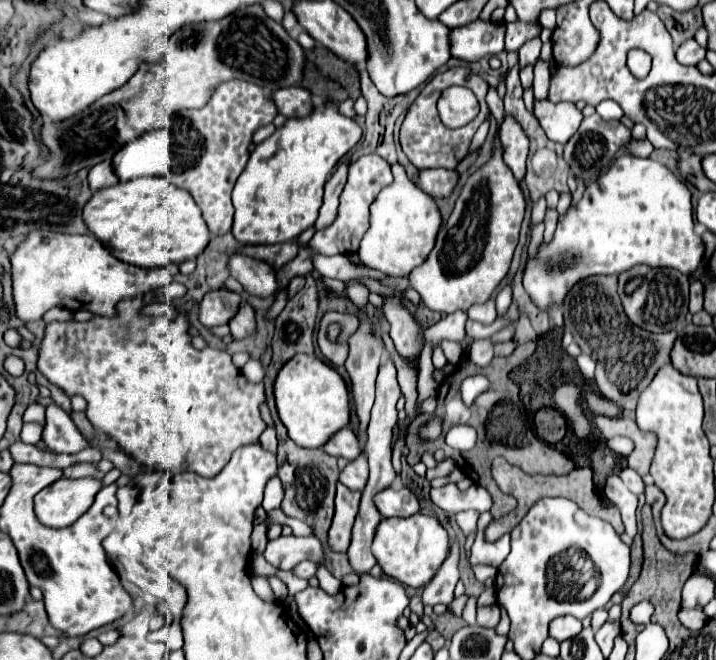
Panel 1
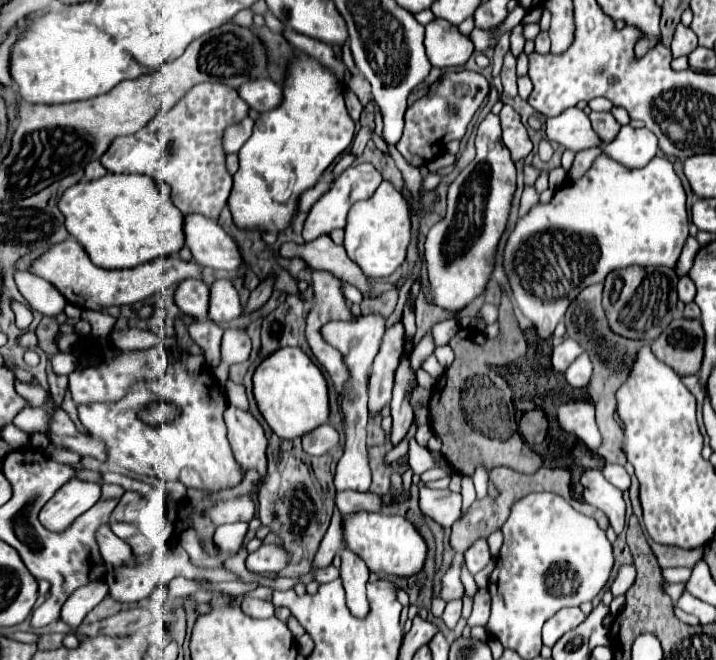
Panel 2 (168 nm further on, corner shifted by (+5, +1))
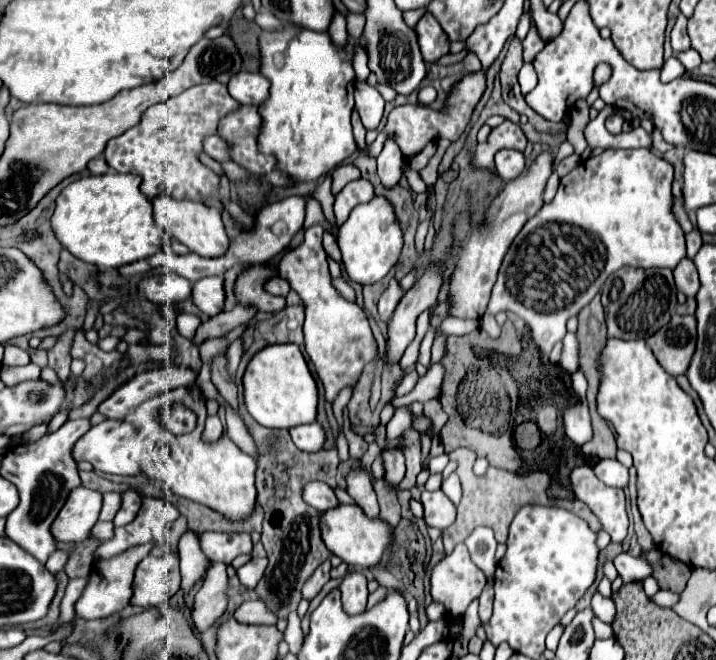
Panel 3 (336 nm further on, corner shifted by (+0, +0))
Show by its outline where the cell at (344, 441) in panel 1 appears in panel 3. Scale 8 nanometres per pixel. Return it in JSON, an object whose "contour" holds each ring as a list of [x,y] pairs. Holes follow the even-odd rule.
{"contour":[[[317,422],[303,424],[299,428],[291,428],[289,434],[291,434],[291,440],[295,442],[295,446],[303,452],[317,452],[319,448],[323,448],[323,442],[325,442],[325,432]]]}

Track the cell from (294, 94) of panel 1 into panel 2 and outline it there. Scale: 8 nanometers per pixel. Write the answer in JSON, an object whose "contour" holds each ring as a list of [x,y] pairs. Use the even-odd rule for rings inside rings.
{"contour":[[[254,79],[250,83],[244,83],[238,93],[258,113],[272,111],[278,107],[278,103],[282,103],[282,87],[272,79]]]}

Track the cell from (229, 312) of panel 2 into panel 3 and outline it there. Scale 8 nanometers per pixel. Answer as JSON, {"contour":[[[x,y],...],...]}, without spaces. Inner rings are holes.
{"contour":[[[211,276],[193,282],[193,294],[191,294],[193,304],[207,316],[215,316],[223,310],[225,302],[225,292],[223,292],[223,278],[221,276]]]}

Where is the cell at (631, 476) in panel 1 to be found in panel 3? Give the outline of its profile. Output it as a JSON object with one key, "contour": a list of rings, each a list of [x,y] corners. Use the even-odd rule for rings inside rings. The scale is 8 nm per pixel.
{"contour":[[[599,460],[595,464],[595,476],[605,482],[607,486],[615,486],[615,488],[625,488],[627,482],[629,482],[629,474],[627,474],[627,468],[619,462],[619,460]]]}

